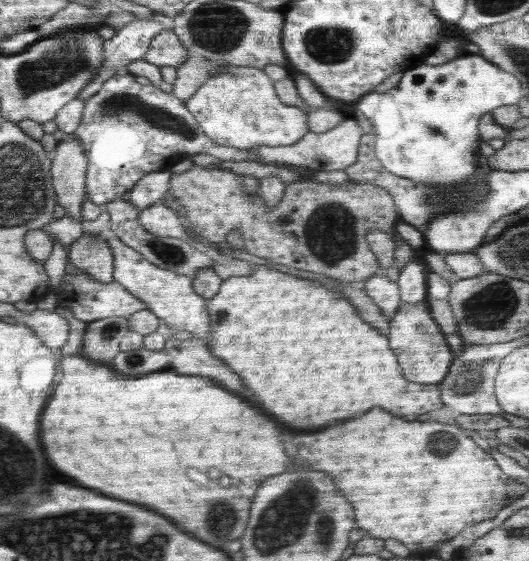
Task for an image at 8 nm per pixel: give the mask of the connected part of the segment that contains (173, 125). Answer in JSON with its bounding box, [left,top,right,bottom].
[72,75,258,208]

